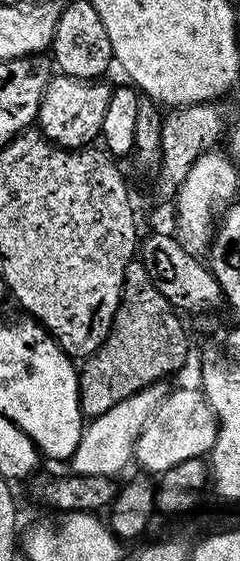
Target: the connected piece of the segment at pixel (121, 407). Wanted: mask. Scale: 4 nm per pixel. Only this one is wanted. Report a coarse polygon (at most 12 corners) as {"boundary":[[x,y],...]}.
{"boundary":[[163,382],[84,428],[71,474],[119,476],[164,400]]}

